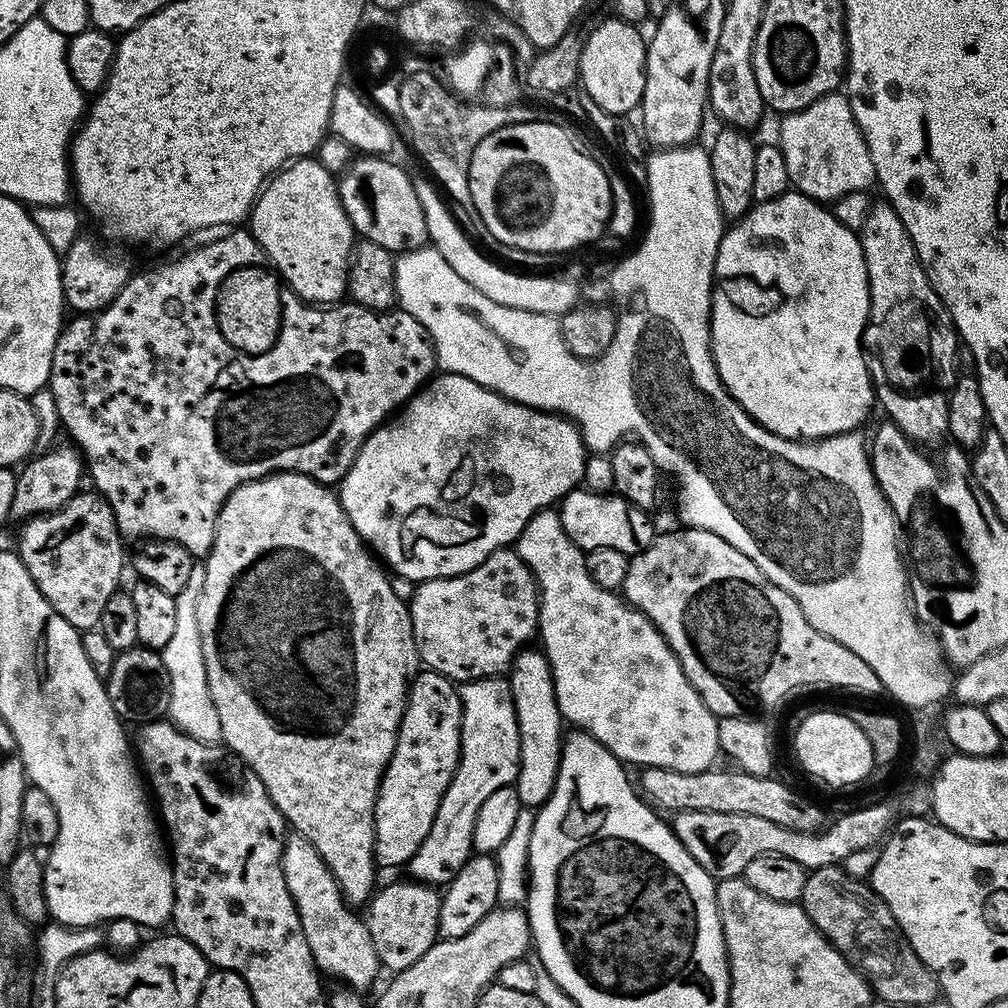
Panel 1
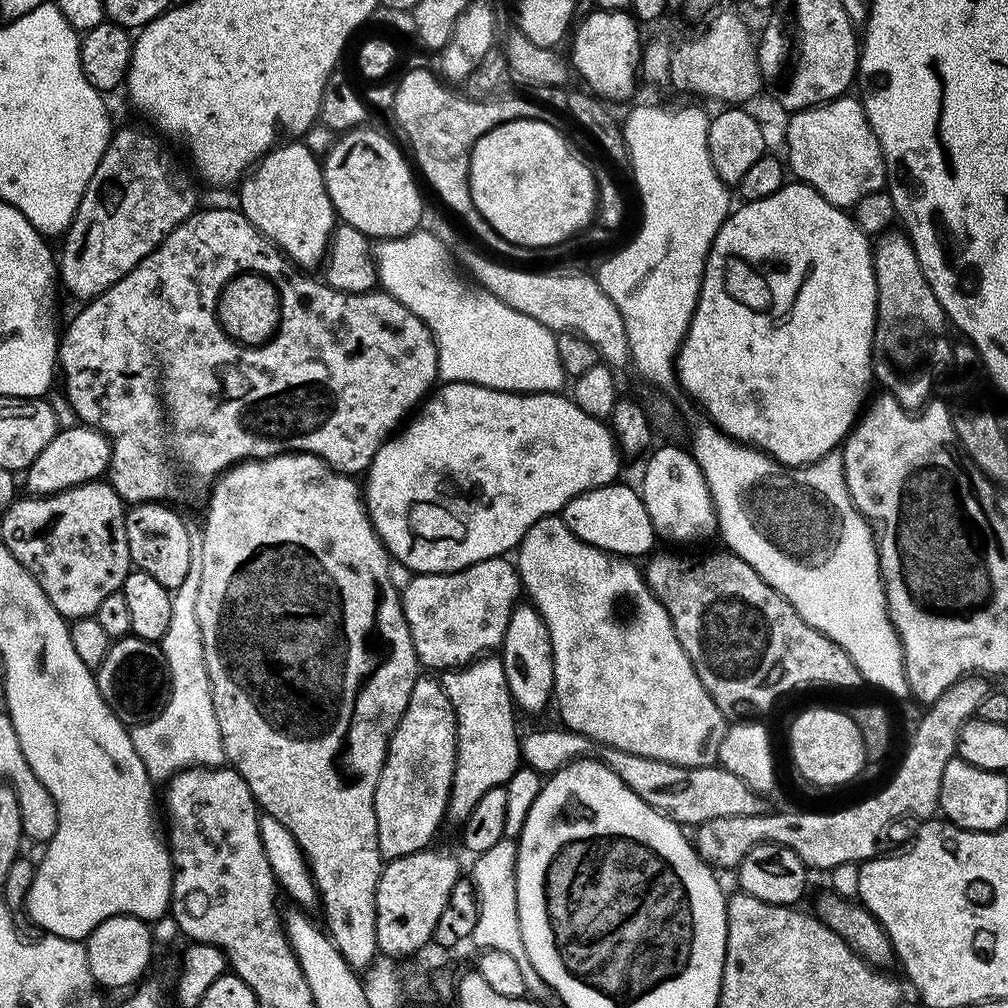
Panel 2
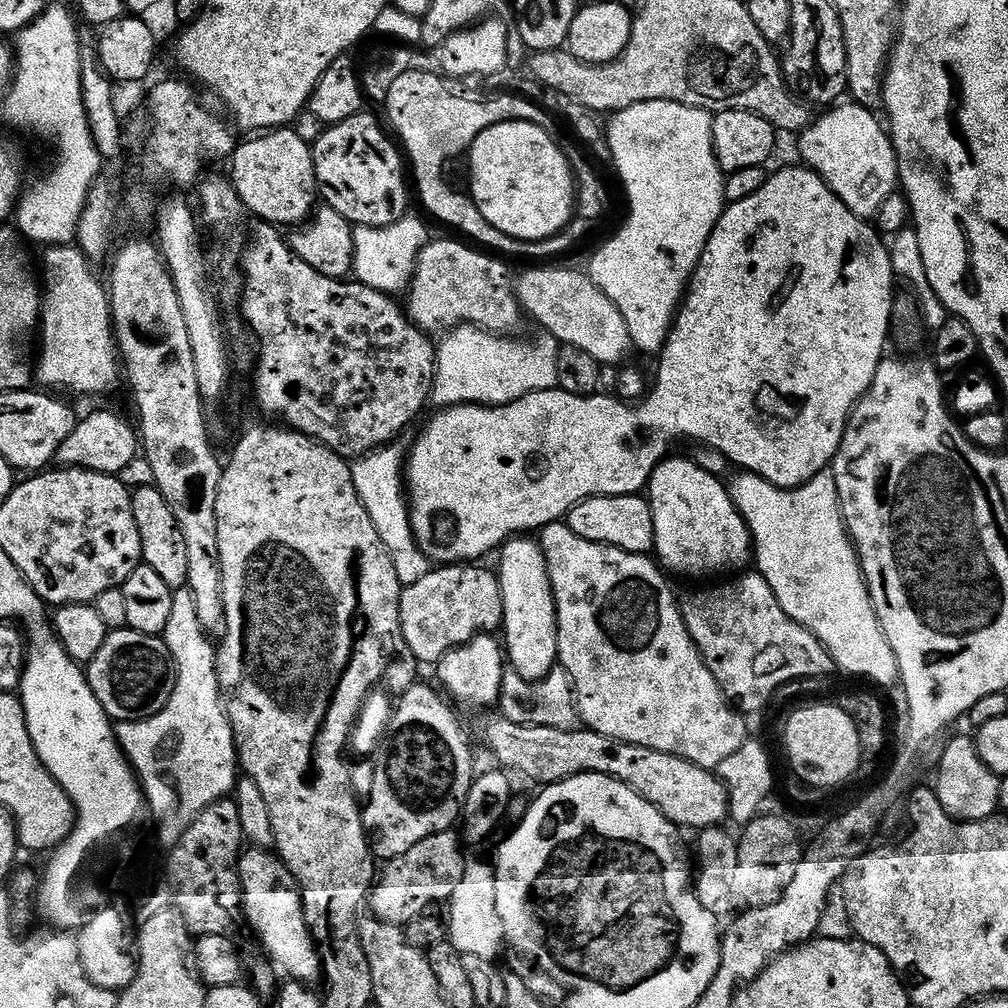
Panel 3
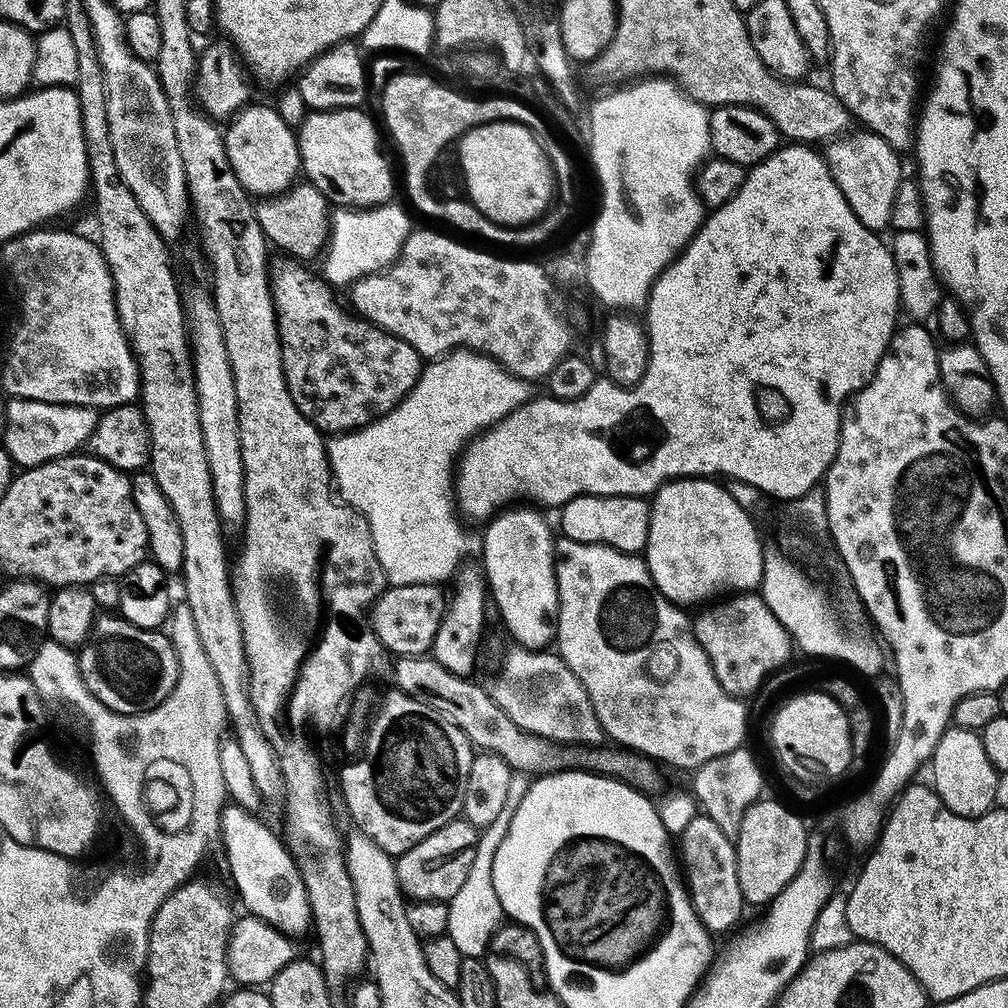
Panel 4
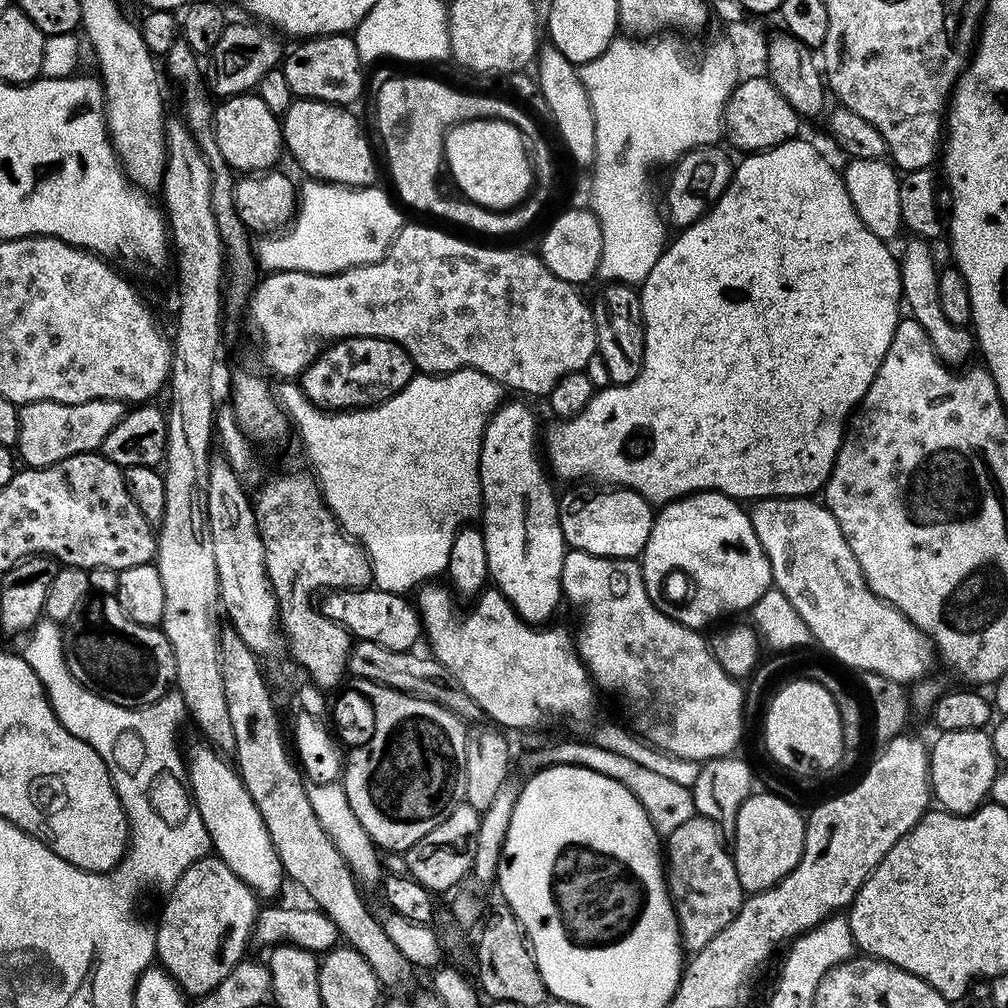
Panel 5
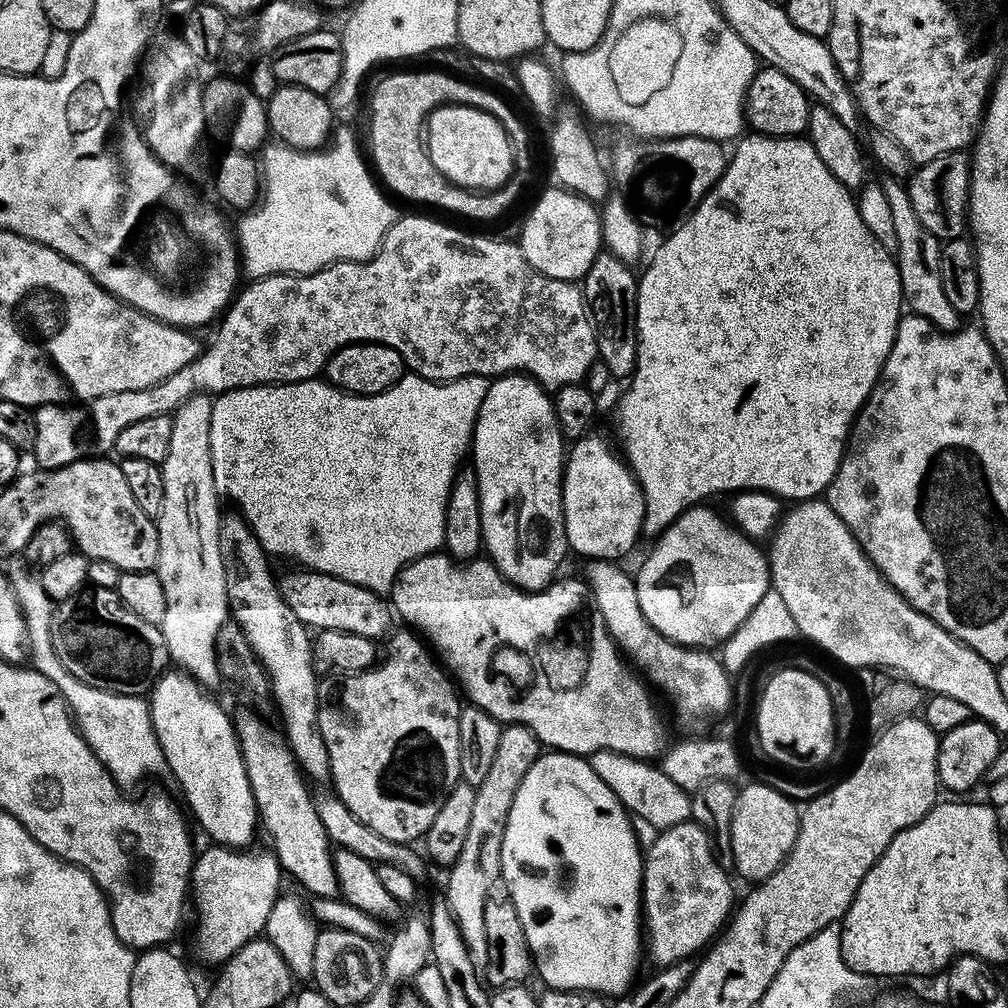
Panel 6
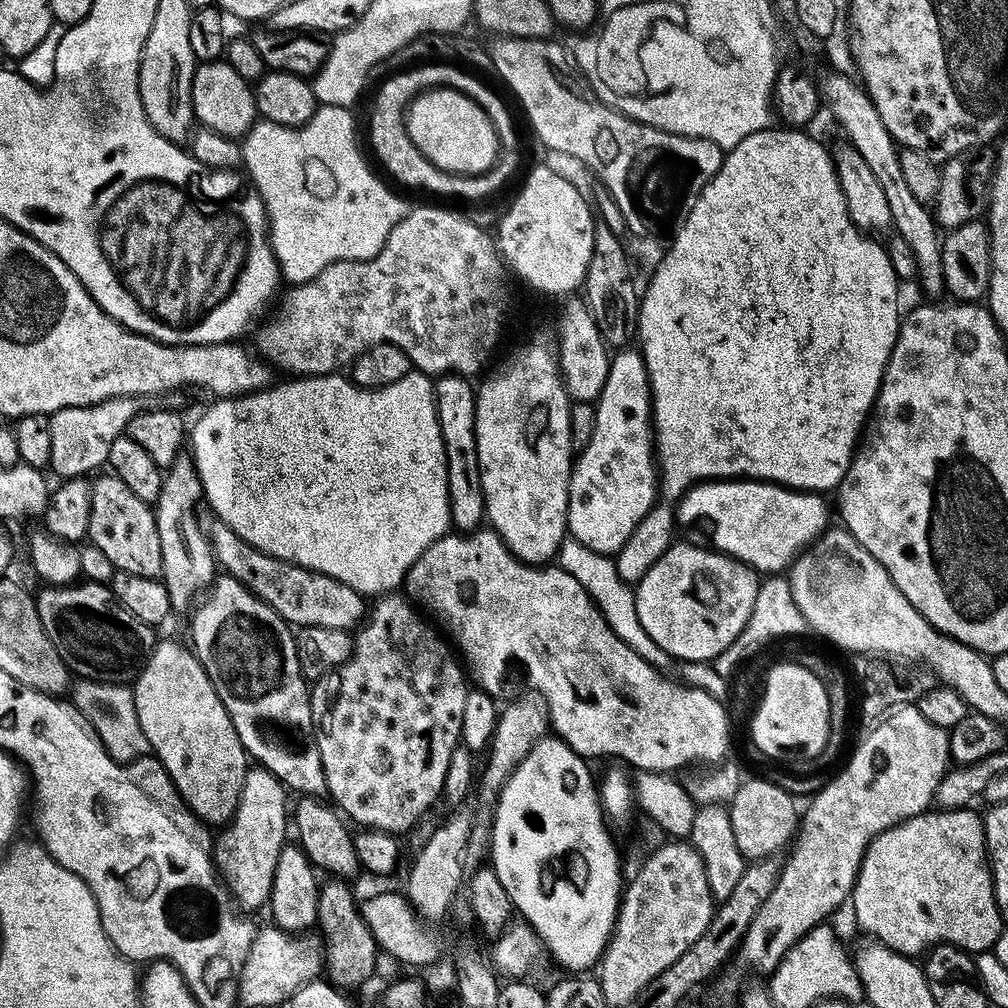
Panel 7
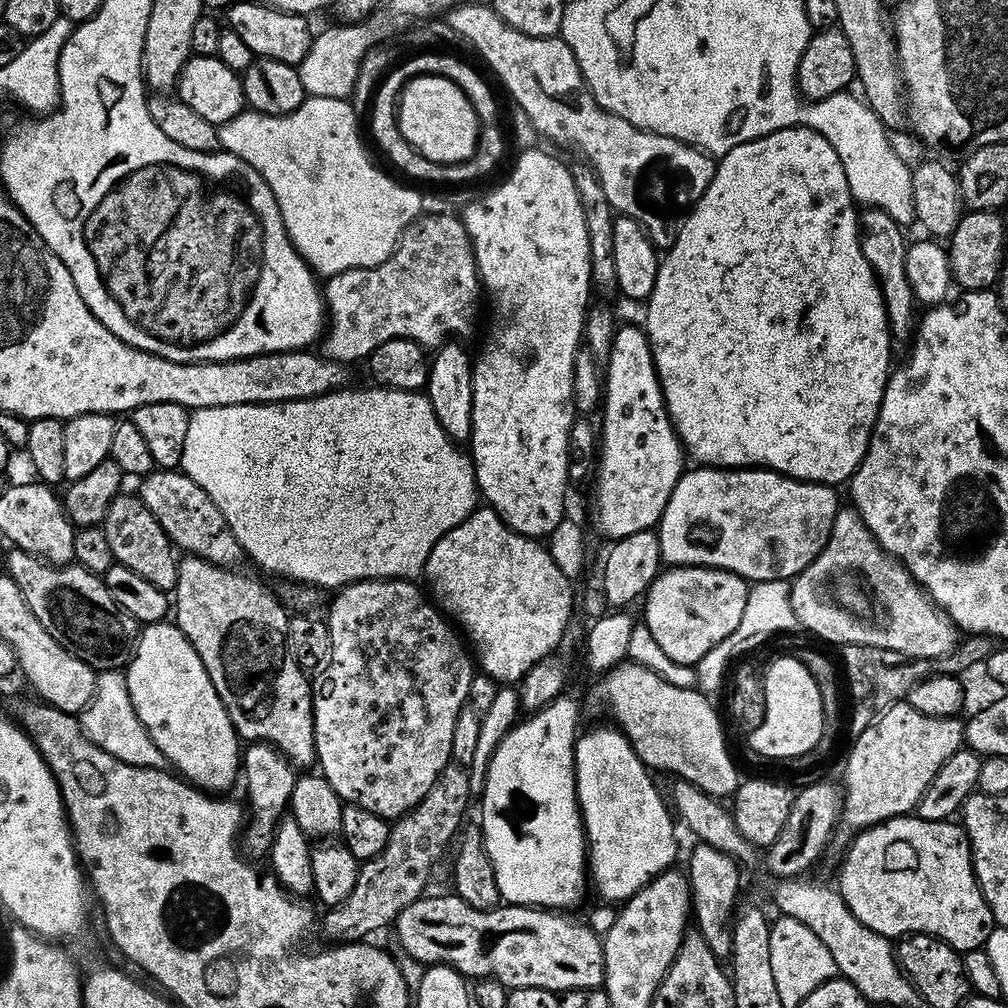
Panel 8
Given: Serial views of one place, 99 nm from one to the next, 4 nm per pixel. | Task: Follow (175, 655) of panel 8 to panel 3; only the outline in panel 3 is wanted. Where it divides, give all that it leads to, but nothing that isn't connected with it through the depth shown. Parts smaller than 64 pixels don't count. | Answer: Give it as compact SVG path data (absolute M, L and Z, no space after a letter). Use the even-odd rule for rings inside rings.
M249 847L241 851L238 871L242 877L242 894L246 908L252 911L252 918L260 930L270 951L288 967L289 977L300 982L312 982L322 972L320 952L316 940L308 929L309 913L300 897L300 888L290 874L290 870L280 861L280 857L263 847Z

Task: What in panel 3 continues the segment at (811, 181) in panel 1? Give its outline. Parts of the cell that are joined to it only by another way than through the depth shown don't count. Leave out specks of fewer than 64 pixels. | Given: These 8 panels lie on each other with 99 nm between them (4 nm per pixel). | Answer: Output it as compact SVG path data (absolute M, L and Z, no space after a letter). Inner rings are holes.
M836 102L820 117L809 119L805 128L798 133L800 139L800 156L807 167L820 175L822 182L834 190L834 194L856 216L875 217L878 206L882 206L882 198L886 198L897 187L896 155L892 138L888 135L881 117L871 108L855 102Z

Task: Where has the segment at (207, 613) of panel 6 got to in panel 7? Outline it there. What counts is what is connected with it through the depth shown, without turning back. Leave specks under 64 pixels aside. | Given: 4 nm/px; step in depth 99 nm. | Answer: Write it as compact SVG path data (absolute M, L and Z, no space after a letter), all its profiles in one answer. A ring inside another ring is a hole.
M182 454L164 472L162 494L154 505L158 539L162 542L162 579L170 594L172 612L176 614L184 611L187 613L197 597L215 581L218 575L216 555L212 552L208 533L202 524L200 528L199 522L196 521L196 507L202 504L203 494L204 487L195 460L191 455Z

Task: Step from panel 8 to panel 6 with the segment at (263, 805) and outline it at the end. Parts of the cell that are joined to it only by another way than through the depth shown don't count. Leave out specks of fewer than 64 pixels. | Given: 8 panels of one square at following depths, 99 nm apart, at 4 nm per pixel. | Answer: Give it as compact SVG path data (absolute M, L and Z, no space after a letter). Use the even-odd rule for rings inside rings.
M211 846L204 853L195 857L192 865L192 882L190 885L190 900L194 905L194 912L196 908L196 952L208 964L216 964L215 966L223 965L225 960L230 959L234 954L238 954L238 950L242 950L242 946L246 946L246 942L257 939L263 933L266 926L266 918L270 918L270 910L274 906L274 902L282 894L280 888L280 876L282 877L282 869L279 860L271 851L252 852L253 850L237 850L227 846Z

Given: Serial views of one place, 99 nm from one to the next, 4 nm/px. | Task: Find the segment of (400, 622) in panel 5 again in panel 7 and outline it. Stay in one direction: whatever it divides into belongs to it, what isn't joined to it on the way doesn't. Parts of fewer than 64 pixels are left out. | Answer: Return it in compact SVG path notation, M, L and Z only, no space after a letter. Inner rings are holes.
M213 519L211 523L212 525L207 525L206 531L208 541L212 543L212 552L216 555L217 565L242 586L249 588L262 602L269 604L283 620L288 621L289 625L295 626L297 629L306 626L330 626L331 628L352 630L365 619L365 597L361 596L359 592L355 592L350 586L330 578L326 574L311 572L309 568L299 568L296 564L286 562L282 558L274 558L270 554L250 546L242 538L238 538L238 534L234 534L234 530L230 530L230 526L226 526L226 522Z

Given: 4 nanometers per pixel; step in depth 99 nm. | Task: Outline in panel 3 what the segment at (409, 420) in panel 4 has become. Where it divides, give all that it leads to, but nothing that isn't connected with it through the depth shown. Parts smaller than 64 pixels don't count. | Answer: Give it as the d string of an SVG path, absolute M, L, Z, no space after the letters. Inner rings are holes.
M457 324L445 331L443 335L439 337L438 343L435 345L436 349L436 372L432 375L432 391L430 393L431 403L436 406L449 406L452 404L505 404L510 402L514 398L518 398L522 394L527 392L533 392L534 390L546 390L553 387L556 383L556 371L554 370L554 358L556 357L556 350L558 347L558 341L552 335L540 334L537 338L536 344L532 340L512 340L511 335L497 334L494 332L487 332L484 328L478 328L474 324ZM399 443L385 444L365 456L359 457L351 465L352 485L366 506L366 514L370 514L370 522L374 522L374 530L388 551L392 563L396 565L396 573L402 582L416 580L421 572L427 572L430 561L416 546L412 538L412 528L408 524L408 506L406 488L402 483L402 448Z

